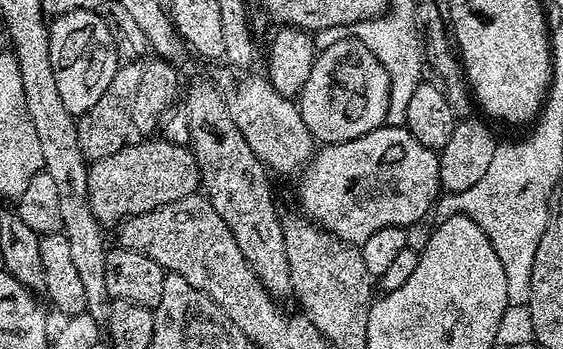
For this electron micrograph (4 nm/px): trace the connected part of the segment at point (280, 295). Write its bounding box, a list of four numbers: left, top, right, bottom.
[183,80,293,301]

